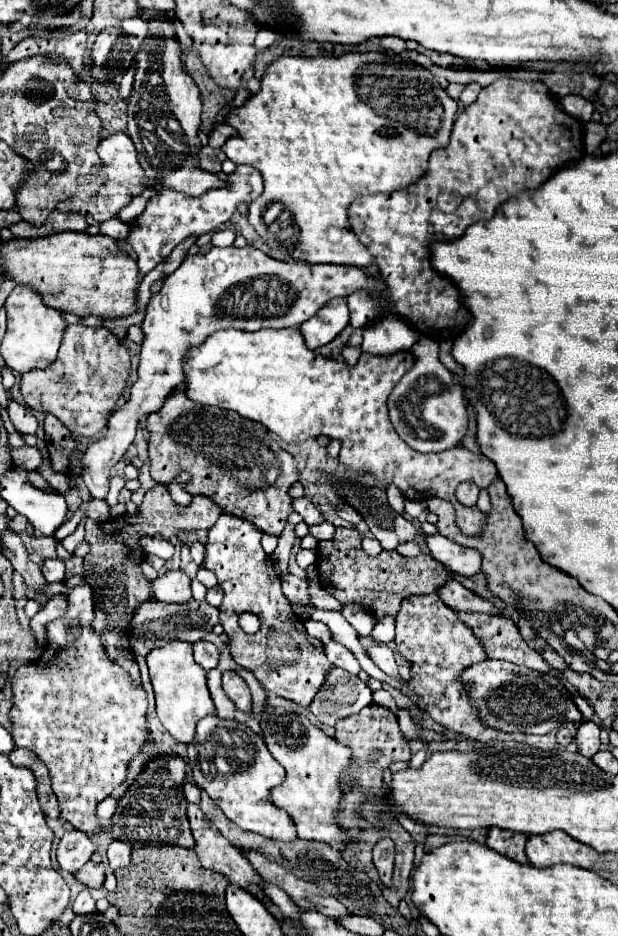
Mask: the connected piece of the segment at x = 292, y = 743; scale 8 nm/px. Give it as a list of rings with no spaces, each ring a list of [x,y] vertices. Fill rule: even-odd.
[[[267,706],[267,714],[261,720],[261,728],[265,732],[265,744],[269,752],[275,760],[281,762],[287,772],[285,782],[271,790],[271,800],[279,808],[289,812],[289,816],[297,824],[299,838],[319,840],[343,852],[351,838],[347,836],[347,830],[337,824],[335,814],[341,812],[339,804],[345,796],[339,774],[349,768],[351,750],[339,744],[335,738],[329,738],[315,724],[311,724],[305,714],[289,712],[285,708]]]

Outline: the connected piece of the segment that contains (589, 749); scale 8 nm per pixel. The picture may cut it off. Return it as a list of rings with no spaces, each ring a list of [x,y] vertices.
[[[585,720],[579,730],[577,730],[577,736],[575,736],[575,744],[577,744],[577,750],[585,756],[585,758],[591,758],[597,750],[601,750],[601,740],[599,740],[599,732],[601,732],[601,726],[591,722],[591,720]]]

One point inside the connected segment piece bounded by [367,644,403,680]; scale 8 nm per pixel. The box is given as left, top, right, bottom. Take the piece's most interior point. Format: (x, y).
(382, 655)

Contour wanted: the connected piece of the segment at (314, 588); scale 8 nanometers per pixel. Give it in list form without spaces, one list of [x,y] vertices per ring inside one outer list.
[[[307,580],[307,590],[309,590],[311,602],[317,608],[323,608],[323,610],[339,610],[341,608],[341,604],[331,594],[327,594],[315,580]]]

